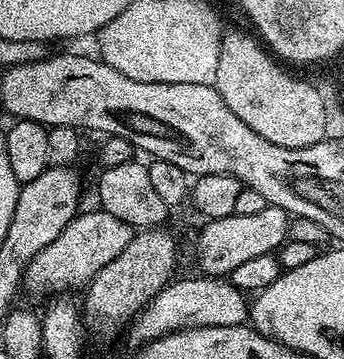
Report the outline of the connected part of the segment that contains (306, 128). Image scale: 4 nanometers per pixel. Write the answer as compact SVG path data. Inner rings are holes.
M230 31L223 35L213 87L218 89L218 93L222 95L224 102L232 110L232 114L236 114L240 122L252 126L252 130L256 130L260 138L285 148L303 148L320 142L325 134L325 110L317 87L313 83L310 85L308 81L301 80L298 76L293 76L290 72L285 72L286 68L253 35L251 36L246 32Z

